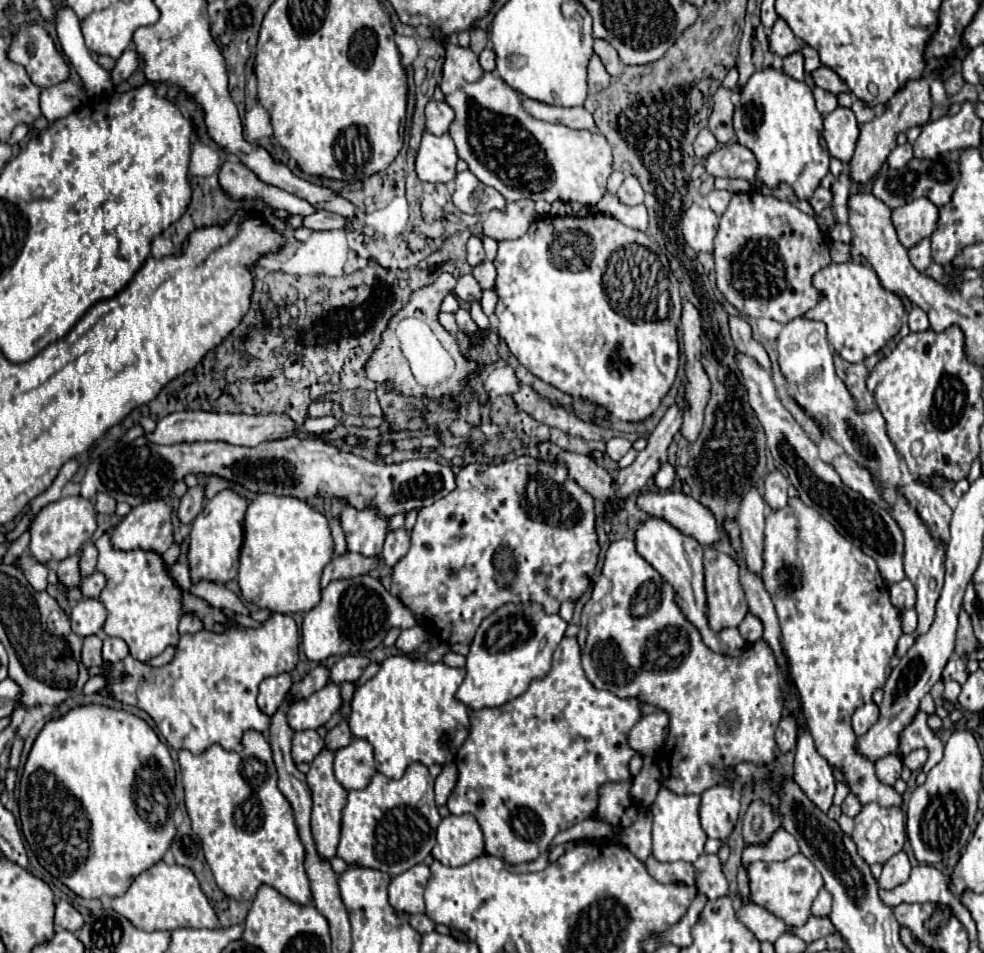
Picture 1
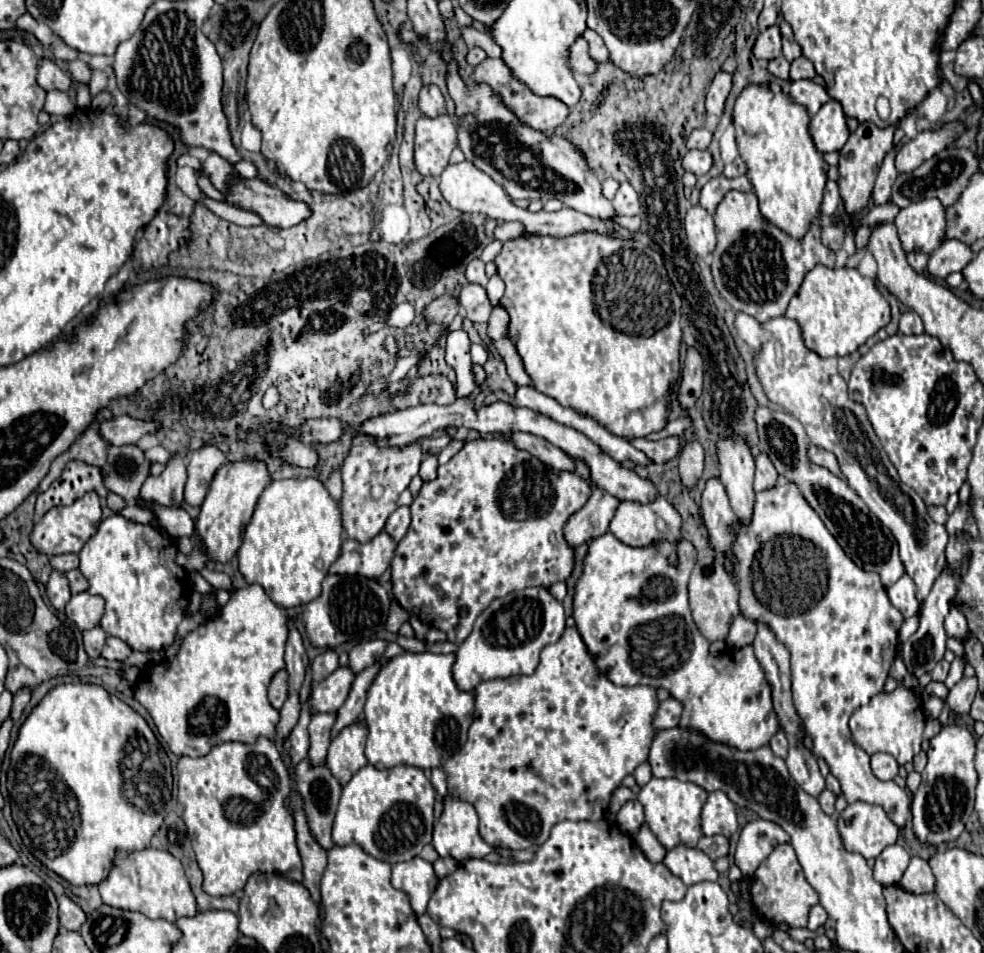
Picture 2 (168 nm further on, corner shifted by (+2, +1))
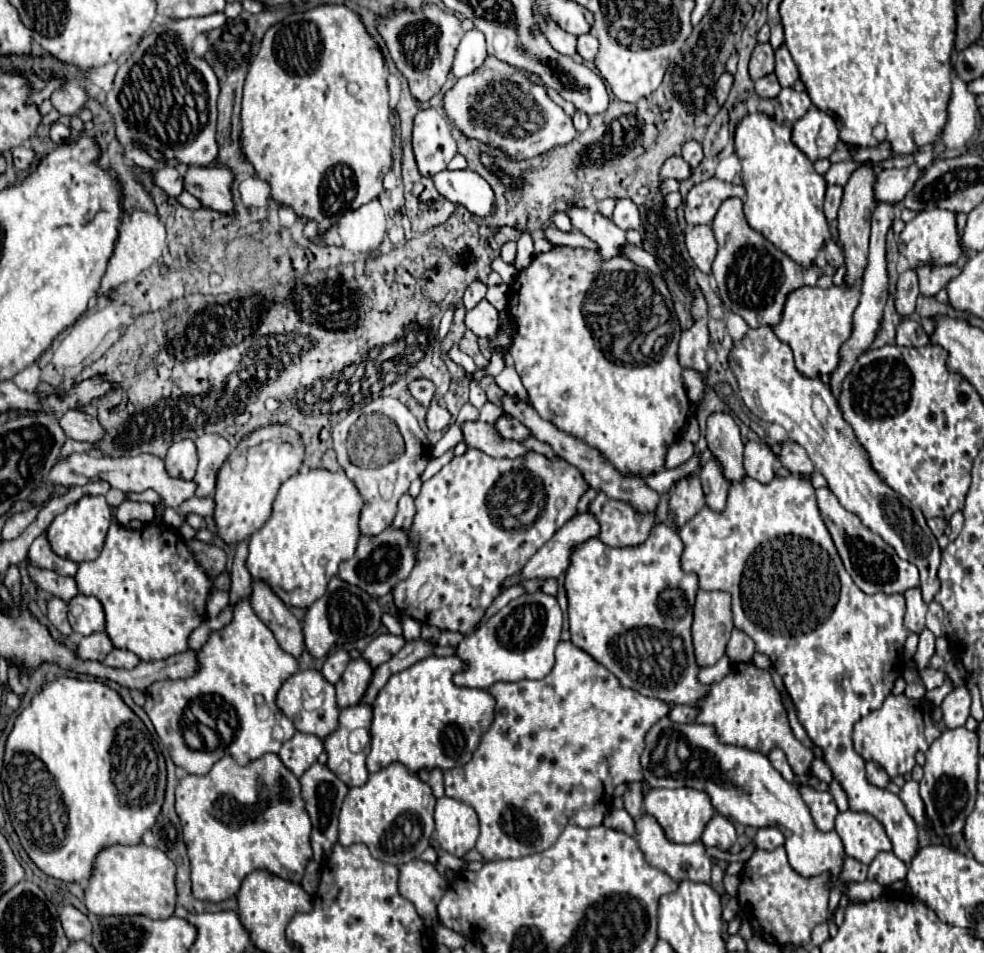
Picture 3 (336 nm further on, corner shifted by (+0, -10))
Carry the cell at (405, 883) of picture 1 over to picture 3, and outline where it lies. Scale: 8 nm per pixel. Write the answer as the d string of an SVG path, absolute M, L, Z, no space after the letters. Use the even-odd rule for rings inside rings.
M409 861L399 869L399 893L415 905L427 927L433 927L437 921L437 903L445 889L447 881L431 863Z

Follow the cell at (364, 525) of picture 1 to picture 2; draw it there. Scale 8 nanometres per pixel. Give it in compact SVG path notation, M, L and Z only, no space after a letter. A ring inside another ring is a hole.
M355 434L351 440L351 450L341 464L343 472L343 526L349 538L369 542L377 532L383 530L385 520L397 508L399 494L409 486L411 478L419 472L423 460L423 450L419 442L411 442L403 448L379 446L365 434ZM397 454L397 458L395 458ZM403 470L403 472L401 472ZM403 474L403 476L395 476Z

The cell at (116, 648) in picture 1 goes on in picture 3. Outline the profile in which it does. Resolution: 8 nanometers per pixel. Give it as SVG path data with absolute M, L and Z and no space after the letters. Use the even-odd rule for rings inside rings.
M113 649L105 661L105 665L109 667L119 667L119 669L133 669L137 663L139 663L139 657L131 651L125 651L125 649Z

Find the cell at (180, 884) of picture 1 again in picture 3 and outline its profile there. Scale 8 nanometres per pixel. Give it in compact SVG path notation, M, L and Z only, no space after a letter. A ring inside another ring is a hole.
M143 843L125 847L113 845L103 849L95 861L95 873L89 879L85 905L95 915L145 915L149 919L167 919L175 913L175 863L159 849Z

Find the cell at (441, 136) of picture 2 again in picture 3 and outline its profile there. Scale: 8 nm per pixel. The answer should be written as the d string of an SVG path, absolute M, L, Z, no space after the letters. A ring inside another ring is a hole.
M423 109L417 113L413 139L415 159L423 177L445 171L449 161L457 155L457 141L451 135L451 127L437 109Z

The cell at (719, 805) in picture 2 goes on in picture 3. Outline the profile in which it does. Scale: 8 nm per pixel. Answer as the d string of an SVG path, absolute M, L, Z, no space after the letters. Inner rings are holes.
M715 813L705 827L701 841L705 847L717 847L721 851L727 851L737 841L737 833L733 823L727 817Z

